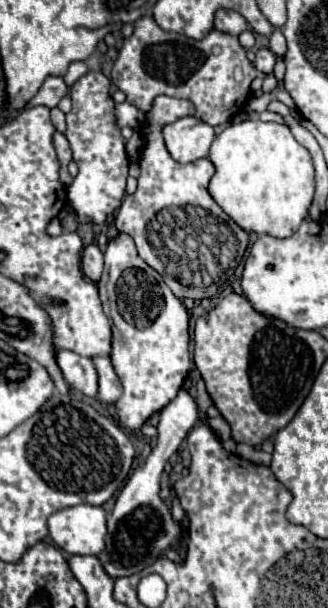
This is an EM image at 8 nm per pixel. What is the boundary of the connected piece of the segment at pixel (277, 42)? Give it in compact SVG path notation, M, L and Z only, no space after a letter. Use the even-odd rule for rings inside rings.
M276 30L272 36L270 36L270 50L278 56L282 56L286 52L286 38L282 36L280 30Z

